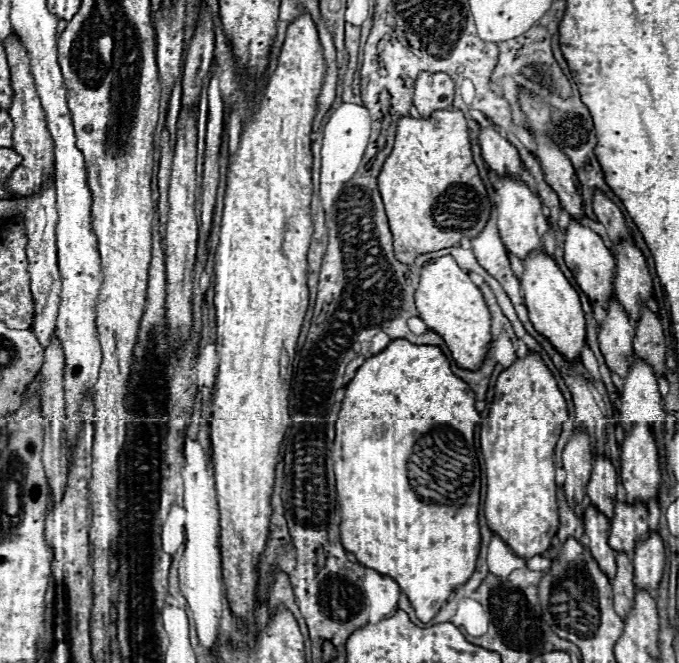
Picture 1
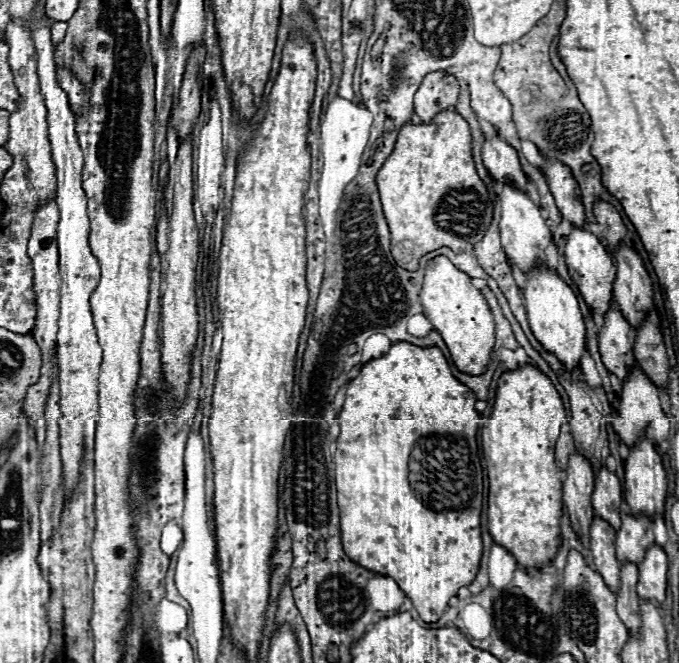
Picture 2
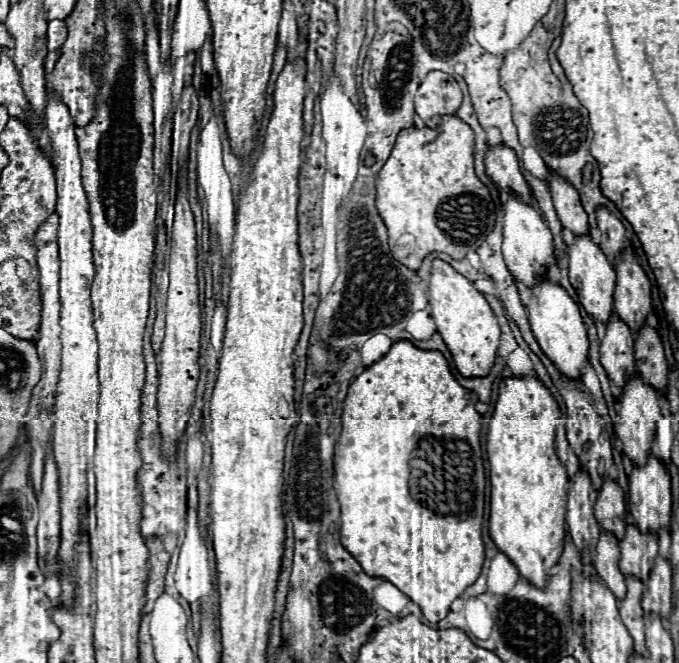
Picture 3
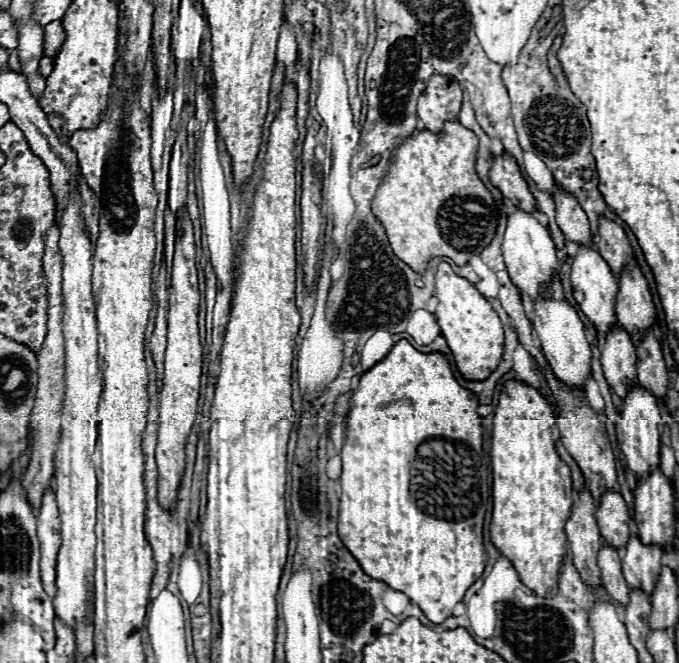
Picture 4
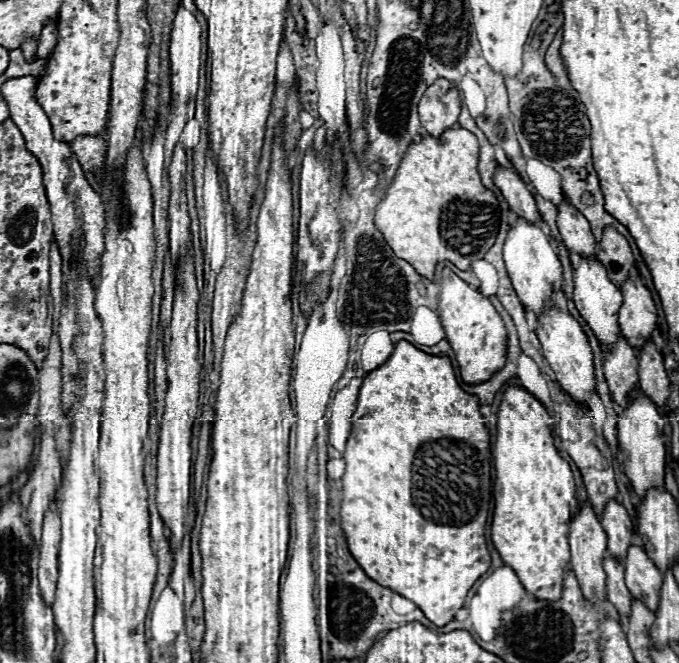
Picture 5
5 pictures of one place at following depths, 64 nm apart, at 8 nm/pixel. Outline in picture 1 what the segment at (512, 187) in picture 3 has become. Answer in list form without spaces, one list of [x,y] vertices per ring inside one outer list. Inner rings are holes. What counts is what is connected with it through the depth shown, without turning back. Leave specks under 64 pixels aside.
[[[488,124],[480,130],[480,146],[482,146],[482,158],[486,164],[498,172],[498,176],[512,176],[520,180],[520,156],[518,150],[500,136],[498,128],[494,124]]]

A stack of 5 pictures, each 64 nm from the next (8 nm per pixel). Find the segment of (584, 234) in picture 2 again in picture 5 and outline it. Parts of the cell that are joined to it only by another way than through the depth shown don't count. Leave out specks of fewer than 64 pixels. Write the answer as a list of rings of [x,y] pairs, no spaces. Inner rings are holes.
[[[580,258],[578,266],[574,268],[574,302],[580,316],[588,322],[596,338],[608,348],[616,342],[620,328],[618,328],[618,308],[622,302],[622,294],[616,284],[606,276],[606,268],[596,258]]]

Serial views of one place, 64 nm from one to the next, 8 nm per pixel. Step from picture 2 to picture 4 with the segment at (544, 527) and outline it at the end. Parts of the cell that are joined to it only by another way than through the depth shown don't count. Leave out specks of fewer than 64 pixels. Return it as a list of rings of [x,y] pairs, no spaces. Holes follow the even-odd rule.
[[[506,380],[498,398],[498,406],[494,412],[494,420],[492,420],[492,442],[490,442],[490,460],[492,460],[492,502],[494,502],[494,510],[492,510],[492,522],[490,522],[490,536],[494,546],[500,550],[502,556],[506,556],[516,572],[520,574],[520,580],[534,590],[538,596],[554,596],[556,594],[556,584],[558,584],[558,566],[562,564],[564,556],[566,556],[566,534],[564,534],[564,524],[568,520],[570,514],[570,504],[572,504],[572,482],[570,482],[570,468],[566,466],[566,462],[560,460],[560,456],[556,454],[556,446],[552,440],[552,426],[556,424],[556,416],[552,414],[552,408],[548,404],[548,400],[530,384],[526,382],[516,382],[516,380]]]

